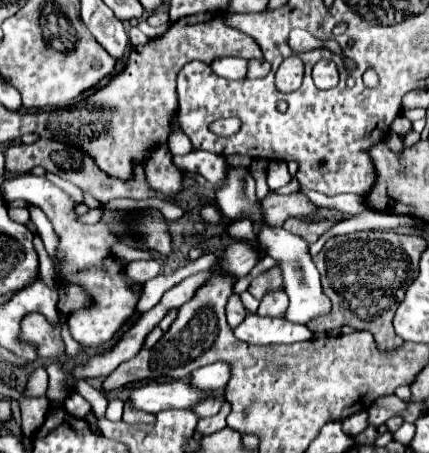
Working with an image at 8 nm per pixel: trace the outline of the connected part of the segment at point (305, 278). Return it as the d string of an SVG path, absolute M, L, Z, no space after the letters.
M265 224L261 228L259 240L263 240L263 244L267 244L267 254L275 260L279 260L279 268L283 270L283 280L285 280L285 292L289 296L289 308L283 314L285 320L289 322L297 322L297 324L305 324L321 314L327 314L331 310L331 302L327 300L327 296L321 290L321 282L319 282L319 270L315 268L309 252L307 252L307 242L287 230L283 230L281 226L269 226Z

